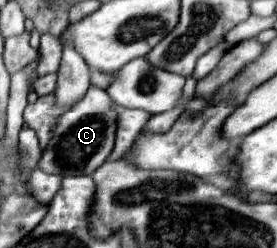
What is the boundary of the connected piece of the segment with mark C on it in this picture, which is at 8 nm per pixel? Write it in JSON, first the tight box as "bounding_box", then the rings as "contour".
{"bounding_box":[39,86,117,176],"contour":[[[91,86],[81,102],[69,108],[57,122],[53,130],[53,138],[49,140],[43,156],[39,160],[39,168],[47,174],[59,176],[89,176],[93,174],[113,152],[115,148],[115,132],[117,132],[117,112],[115,102],[107,96],[105,90]]]}

